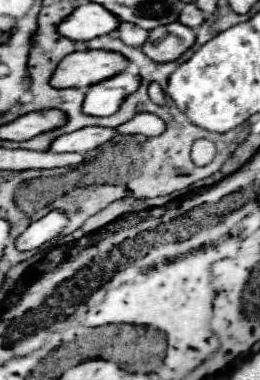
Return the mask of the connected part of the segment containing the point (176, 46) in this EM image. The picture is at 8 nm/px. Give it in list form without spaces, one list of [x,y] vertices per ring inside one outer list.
[[[179,21],[161,25],[149,31],[147,41],[141,45],[141,51],[157,63],[173,61],[181,57],[195,43],[195,33],[191,27],[185,27]]]

